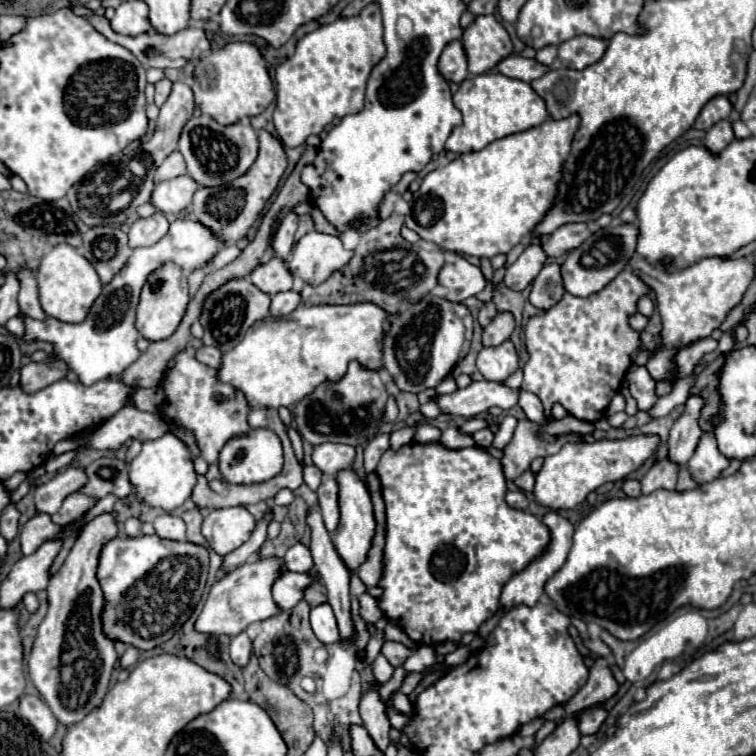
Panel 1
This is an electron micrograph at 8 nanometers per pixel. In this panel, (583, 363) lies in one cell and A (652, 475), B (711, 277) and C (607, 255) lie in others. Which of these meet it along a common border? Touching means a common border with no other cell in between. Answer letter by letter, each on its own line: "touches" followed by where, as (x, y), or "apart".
A: apart
B: touches (640, 277)
C: touches (600, 289)

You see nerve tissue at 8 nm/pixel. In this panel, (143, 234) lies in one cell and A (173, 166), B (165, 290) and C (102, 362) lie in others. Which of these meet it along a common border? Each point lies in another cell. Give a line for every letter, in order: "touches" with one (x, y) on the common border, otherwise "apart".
A: apart
B: apart
C: touches (158, 241)

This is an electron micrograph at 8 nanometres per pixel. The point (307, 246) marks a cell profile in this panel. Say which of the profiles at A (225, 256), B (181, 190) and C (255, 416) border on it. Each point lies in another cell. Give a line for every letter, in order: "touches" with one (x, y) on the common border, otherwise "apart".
A: apart
B: apart
C: apart

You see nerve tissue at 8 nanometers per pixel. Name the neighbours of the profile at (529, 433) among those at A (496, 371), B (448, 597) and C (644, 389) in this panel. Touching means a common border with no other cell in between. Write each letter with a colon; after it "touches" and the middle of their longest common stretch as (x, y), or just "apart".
A: apart
B: touches (502, 469)
C: apart

